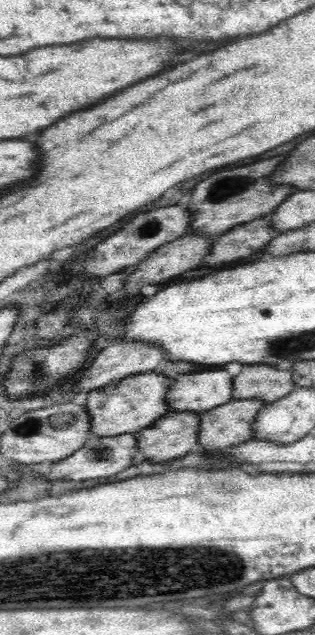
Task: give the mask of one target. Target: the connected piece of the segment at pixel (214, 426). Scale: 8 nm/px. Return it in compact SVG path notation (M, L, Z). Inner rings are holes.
M256 399L232 400L200 412L198 448L214 454L240 445L254 435L254 421L266 404Z

